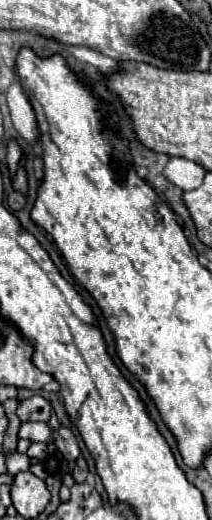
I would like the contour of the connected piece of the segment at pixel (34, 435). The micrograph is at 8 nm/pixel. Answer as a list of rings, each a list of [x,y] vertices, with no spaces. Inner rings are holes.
[[[24,422],[20,428],[20,438],[28,438],[32,442],[48,442],[52,436],[52,430],[44,422]]]

